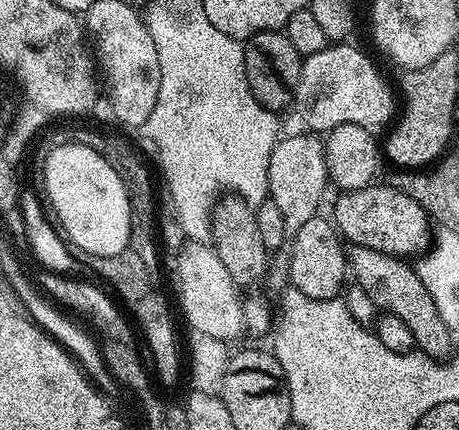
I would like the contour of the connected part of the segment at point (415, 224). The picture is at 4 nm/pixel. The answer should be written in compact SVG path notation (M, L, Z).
M372 185L356 191L344 191L335 203L333 222L348 244L377 249L377 253L400 257L418 256L427 251L432 242L433 223L427 211L413 201L398 186L379 187Z

